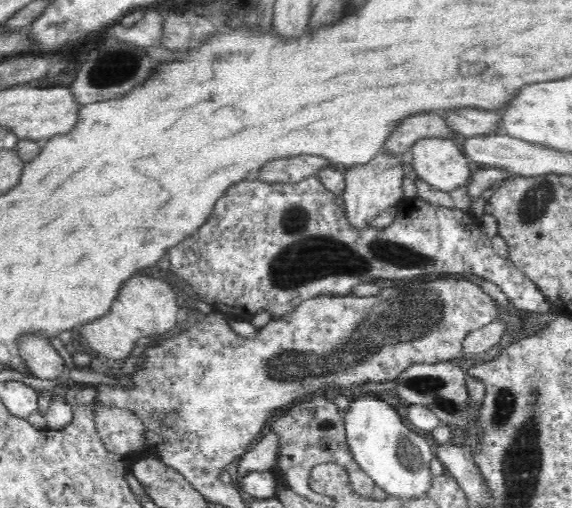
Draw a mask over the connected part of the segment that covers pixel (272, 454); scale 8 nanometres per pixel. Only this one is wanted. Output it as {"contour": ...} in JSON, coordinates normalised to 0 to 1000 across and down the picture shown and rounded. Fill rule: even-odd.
{"contour":[[[467,850],[453,862],[444,884],[434,886],[423,896],[416,911],[416,931],[434,931],[434,927],[469,927],[483,915],[486,907],[486,884],[490,884],[490,862],[486,854]]]}

